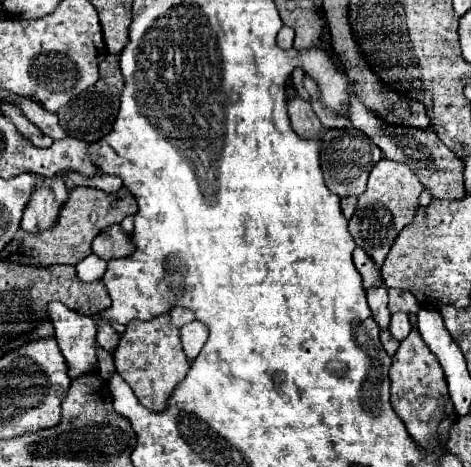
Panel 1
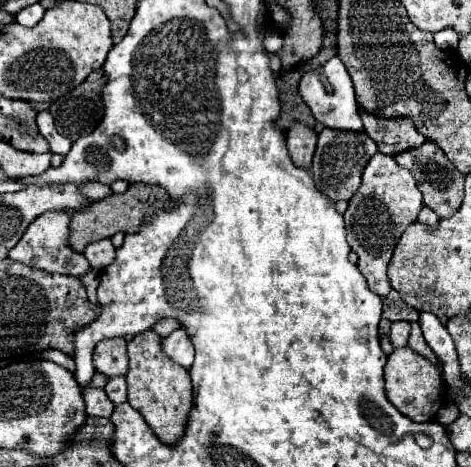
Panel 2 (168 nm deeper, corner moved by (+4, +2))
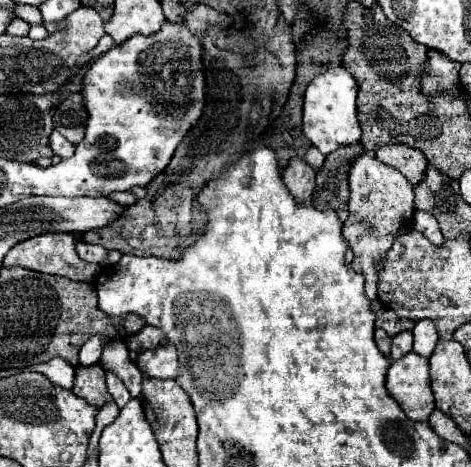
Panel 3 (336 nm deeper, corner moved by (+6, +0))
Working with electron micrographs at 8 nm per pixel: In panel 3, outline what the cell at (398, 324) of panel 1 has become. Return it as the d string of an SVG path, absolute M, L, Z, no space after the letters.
M404 331L396 337L392 337L392 353L390 353L390 359L392 361L398 361L400 357L404 357L406 353L412 351L412 333Z

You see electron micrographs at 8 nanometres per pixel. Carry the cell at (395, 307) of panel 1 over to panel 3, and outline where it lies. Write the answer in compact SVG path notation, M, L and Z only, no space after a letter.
M382 311L382 315L376 319L376 327L384 329L390 337L394 337L394 335L398 335L402 331L412 331L414 323L394 315L394 311Z

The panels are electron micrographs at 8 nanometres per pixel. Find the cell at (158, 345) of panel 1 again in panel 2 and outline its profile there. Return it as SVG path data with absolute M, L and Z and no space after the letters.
M152 329L142 331L134 335L132 341L128 341L128 359L128 403L144 415L146 423L164 443L174 443L184 435L188 409L192 407L192 385L188 369L166 357L162 349L162 337Z

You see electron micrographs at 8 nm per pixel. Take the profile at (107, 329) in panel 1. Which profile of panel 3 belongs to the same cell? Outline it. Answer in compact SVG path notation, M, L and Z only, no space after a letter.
M114 341L102 351L100 365L106 371L114 371L124 385L128 387L132 397L140 397L140 387L142 387L142 373L140 369L128 359L128 349L122 341Z

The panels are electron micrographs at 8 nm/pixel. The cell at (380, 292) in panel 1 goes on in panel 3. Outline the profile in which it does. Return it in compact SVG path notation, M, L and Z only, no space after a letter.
M358 153L352 161L348 175L350 199L348 199L348 221L344 223L344 239L354 251L352 267L366 277L366 297L376 299L378 285L378 267L386 257L386 251L392 247L394 239L410 229L414 215L414 191L408 179L380 163L374 153Z

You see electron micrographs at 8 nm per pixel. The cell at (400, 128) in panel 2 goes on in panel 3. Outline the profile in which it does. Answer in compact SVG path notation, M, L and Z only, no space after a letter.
M402 145L382 147L382 149L378 149L376 157L384 165L390 165L390 167L398 169L410 181L410 185L422 183L426 167L428 167L428 163L424 161L424 155L420 151L412 151L410 147L402 147Z

